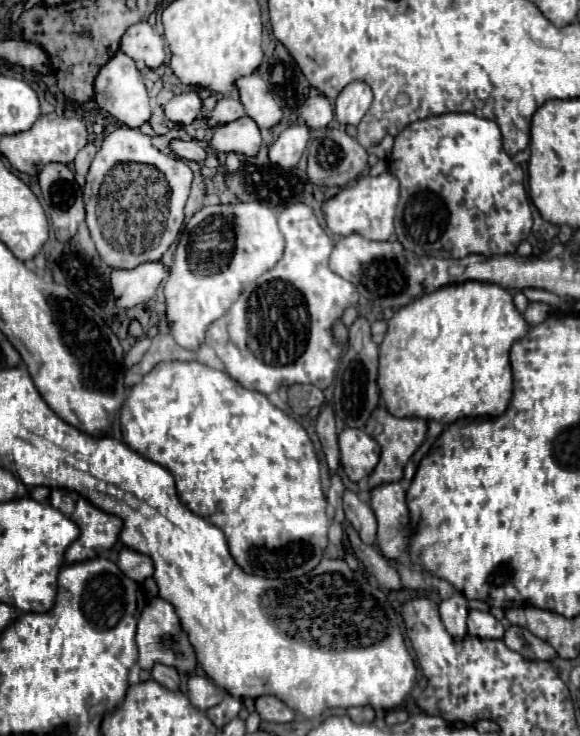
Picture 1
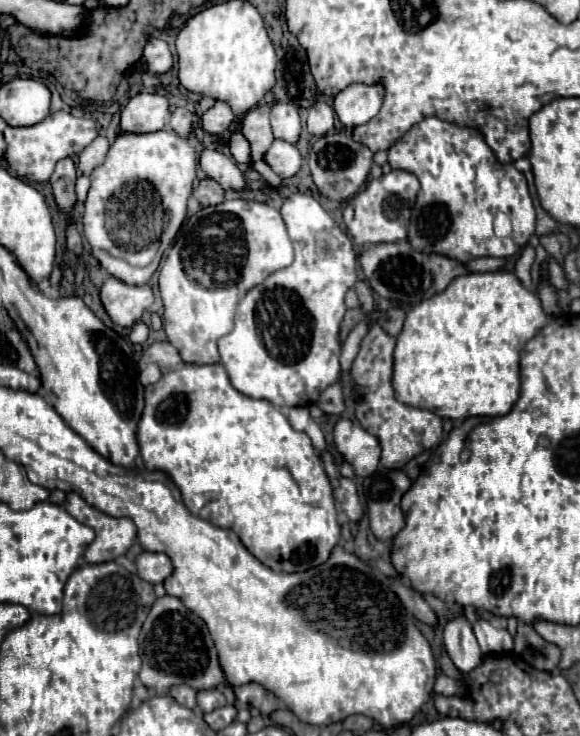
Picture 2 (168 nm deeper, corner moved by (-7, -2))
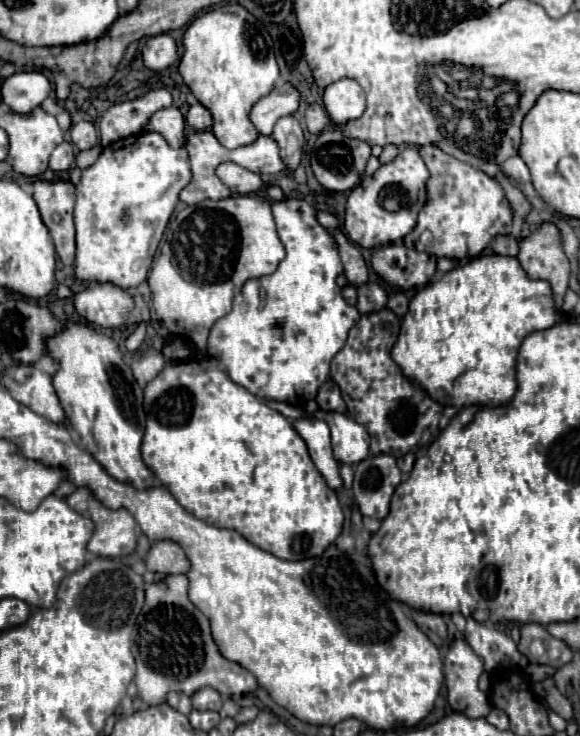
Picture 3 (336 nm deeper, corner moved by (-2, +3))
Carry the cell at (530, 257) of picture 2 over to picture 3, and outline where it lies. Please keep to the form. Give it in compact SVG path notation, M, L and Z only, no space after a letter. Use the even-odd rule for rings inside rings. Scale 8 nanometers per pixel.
M498 236L498 240L494 240L492 244L494 252L496 254L502 254L502 256L512 256L516 258L518 256L518 240L514 236Z

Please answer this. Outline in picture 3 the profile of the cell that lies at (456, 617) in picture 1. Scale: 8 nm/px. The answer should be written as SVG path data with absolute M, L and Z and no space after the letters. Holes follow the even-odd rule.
M454 638L444 662L448 686L448 702L454 710L466 712L470 718L488 716L492 704L486 692L478 690L478 678L484 672L482 660L464 638Z

